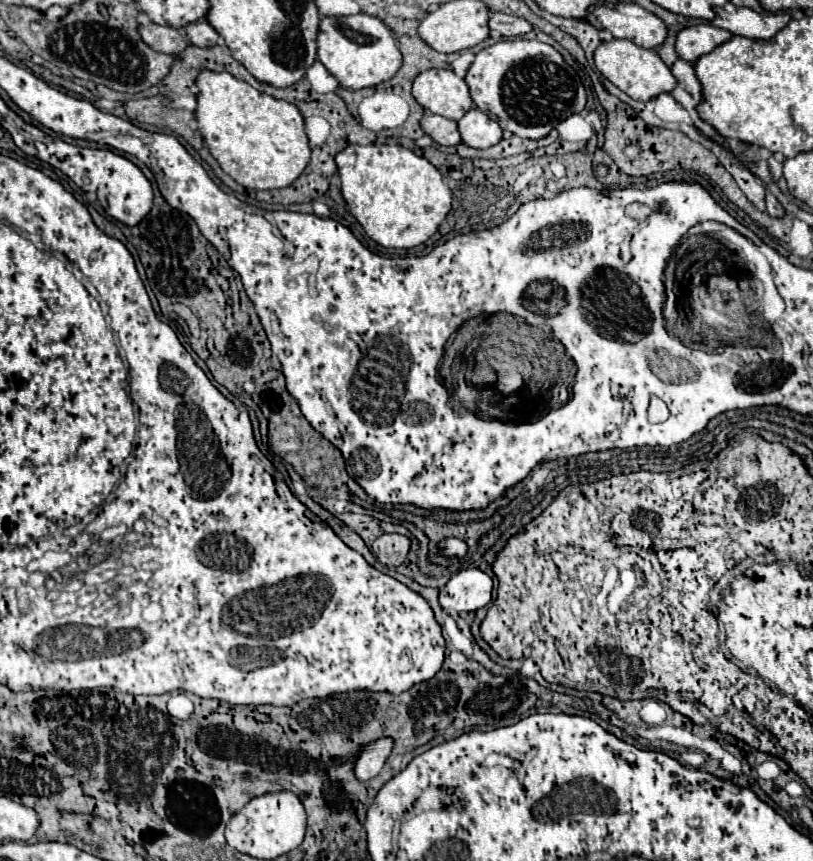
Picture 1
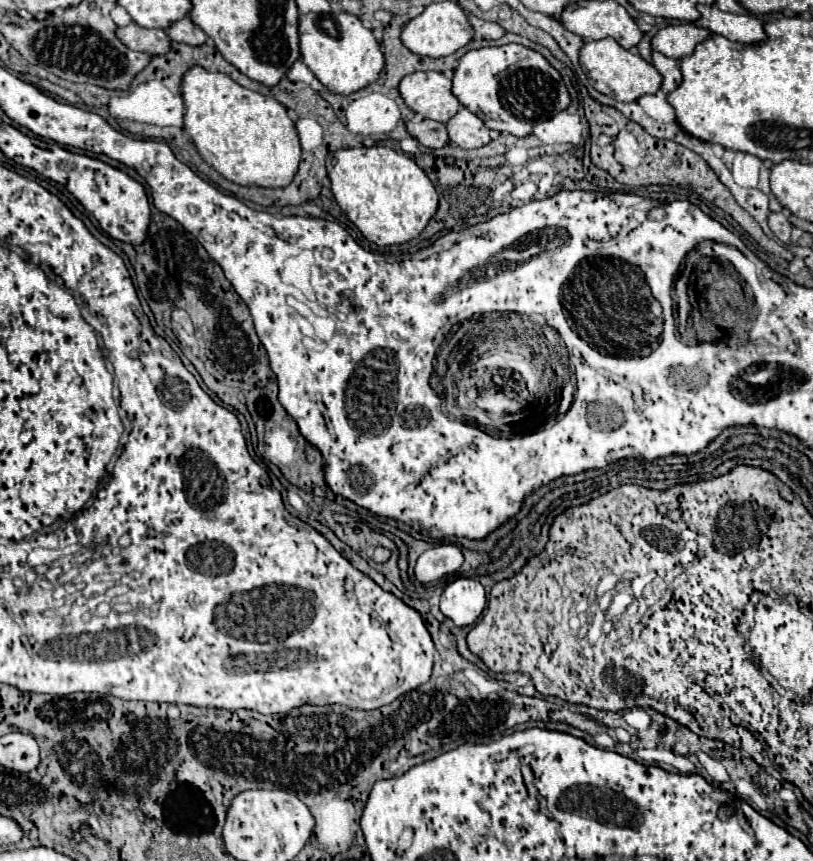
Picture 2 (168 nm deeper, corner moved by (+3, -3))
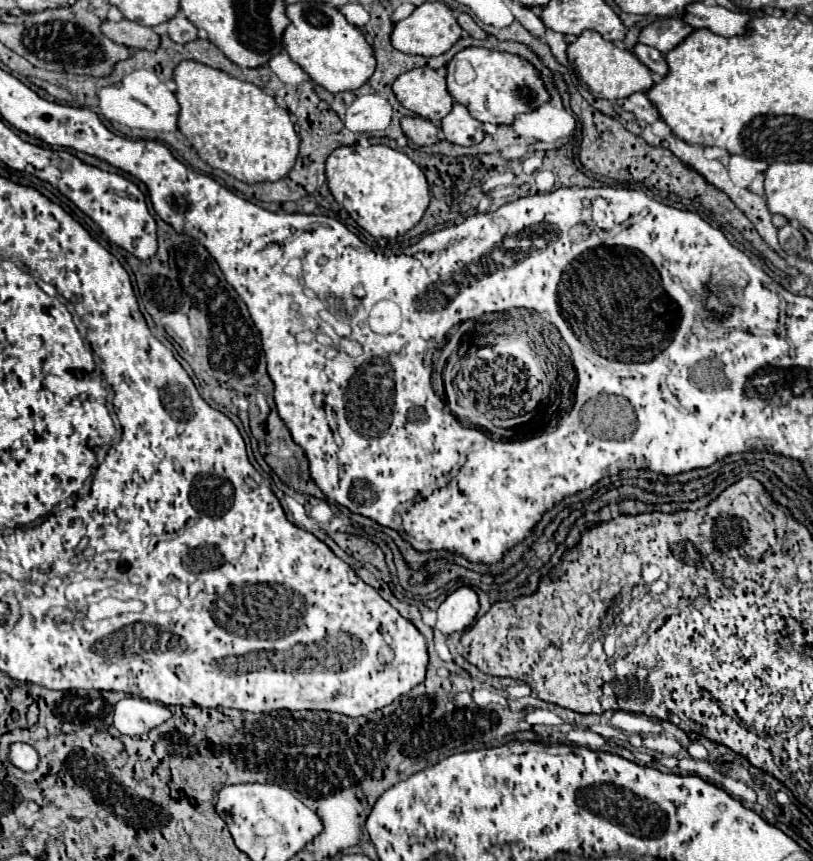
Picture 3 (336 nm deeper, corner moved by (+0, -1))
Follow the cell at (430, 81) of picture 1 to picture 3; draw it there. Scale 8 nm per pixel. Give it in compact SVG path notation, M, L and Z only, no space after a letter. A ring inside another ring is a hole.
M414 68L400 74L392 92L404 108L432 122L440 122L454 104L446 90L446 78L432 68Z

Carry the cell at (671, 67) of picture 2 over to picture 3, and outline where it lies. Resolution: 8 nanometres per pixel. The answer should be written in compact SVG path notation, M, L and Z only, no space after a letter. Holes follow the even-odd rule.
M638 42L638 44L632 48L632 52L634 52L634 56L636 56L648 70L652 70L652 72L656 72L656 74L660 74L660 76L664 76L664 74L668 72L668 64L666 64L666 60L664 60L664 54L658 52L656 48Z

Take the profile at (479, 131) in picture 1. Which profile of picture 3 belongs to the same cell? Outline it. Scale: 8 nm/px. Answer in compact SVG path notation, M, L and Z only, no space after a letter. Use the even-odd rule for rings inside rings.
M454 104L450 114L442 118L440 126L442 126L446 140L458 146L472 146L472 144L482 142L484 138L482 124L474 120L470 112L466 110L466 106L462 104Z

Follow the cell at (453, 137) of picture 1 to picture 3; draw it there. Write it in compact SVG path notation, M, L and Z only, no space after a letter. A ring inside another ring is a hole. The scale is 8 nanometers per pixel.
M406 116L400 120L402 132L408 140L412 140L416 146L430 146L438 142L438 130L432 122L420 118L420 116Z

